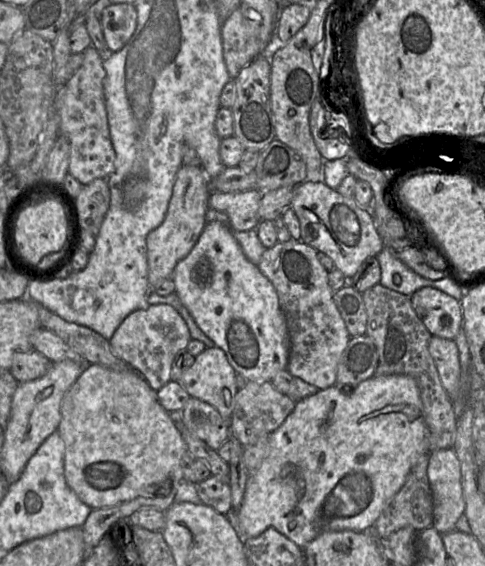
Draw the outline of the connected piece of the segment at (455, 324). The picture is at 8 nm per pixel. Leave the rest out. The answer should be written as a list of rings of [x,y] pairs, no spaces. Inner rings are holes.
[[[423,287],[411,296],[419,319],[432,336],[454,340],[463,325],[461,303],[434,287]]]

